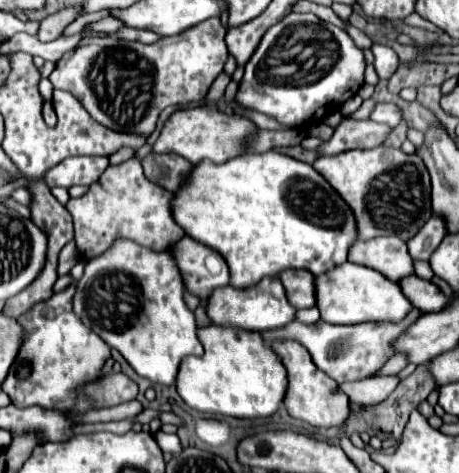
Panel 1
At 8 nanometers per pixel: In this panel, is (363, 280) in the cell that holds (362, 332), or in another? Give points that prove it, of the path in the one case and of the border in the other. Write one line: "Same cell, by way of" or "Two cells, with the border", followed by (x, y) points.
Two cells, with the border (320, 320), (335, 325), (356, 325), (357, 323), (366, 322), (385, 322), (386, 320), (397, 322), (398, 320), (404, 319), (414, 308)

